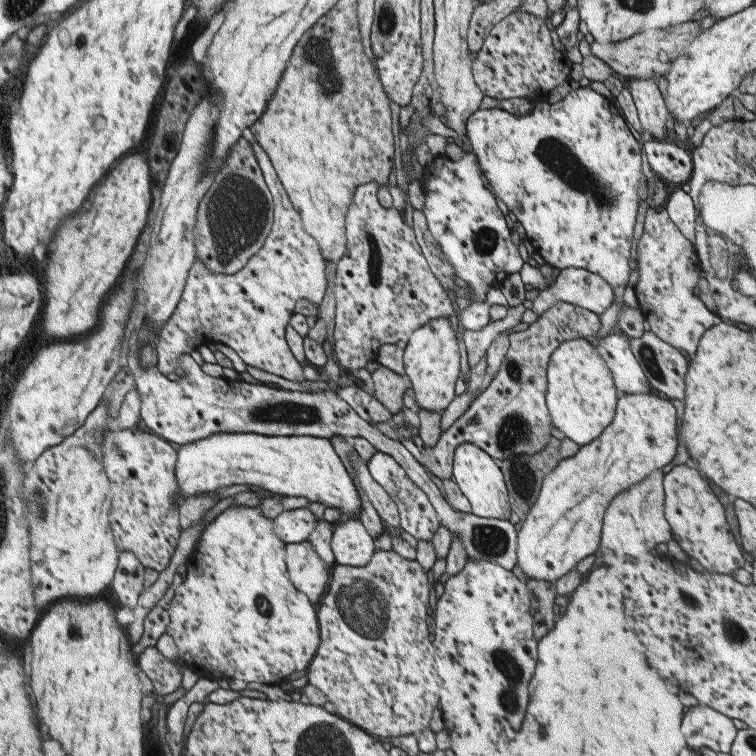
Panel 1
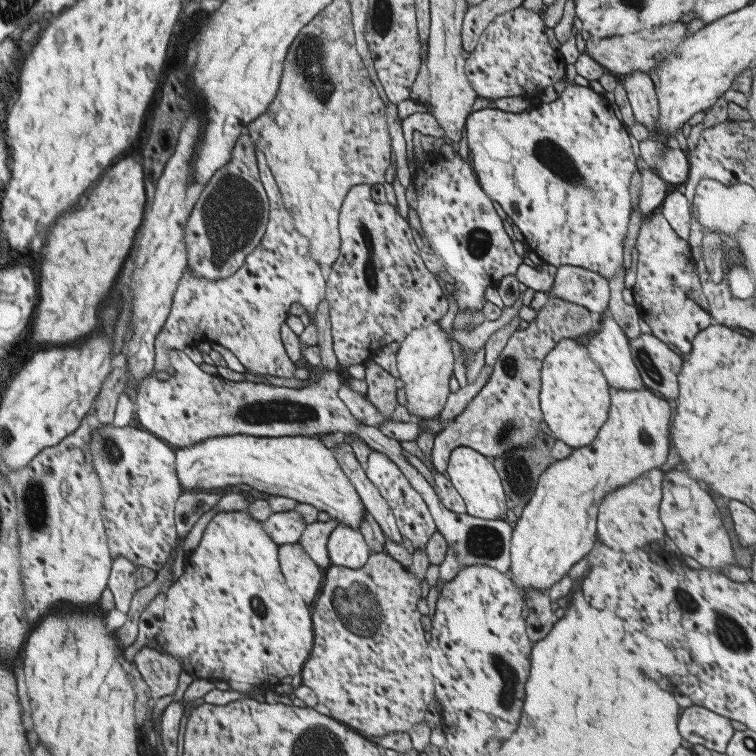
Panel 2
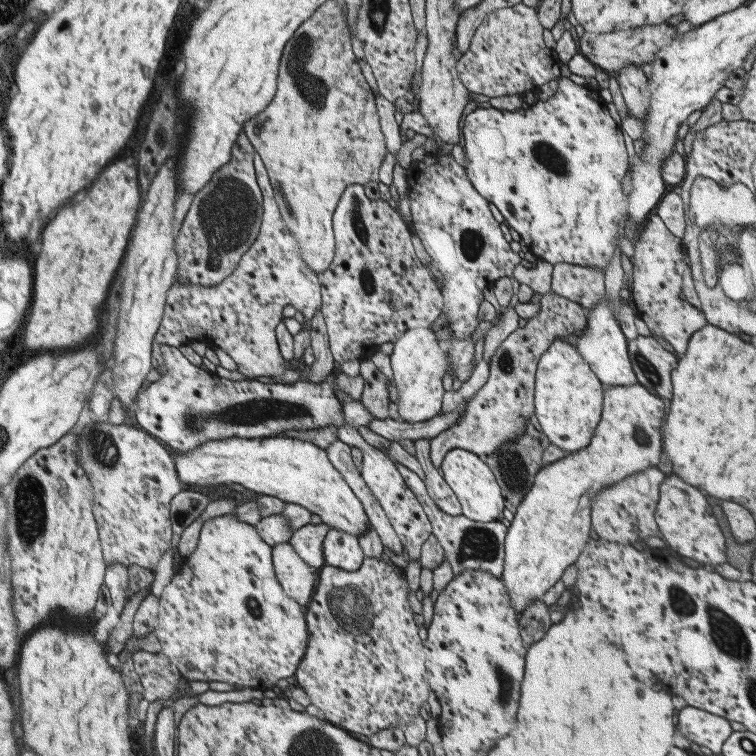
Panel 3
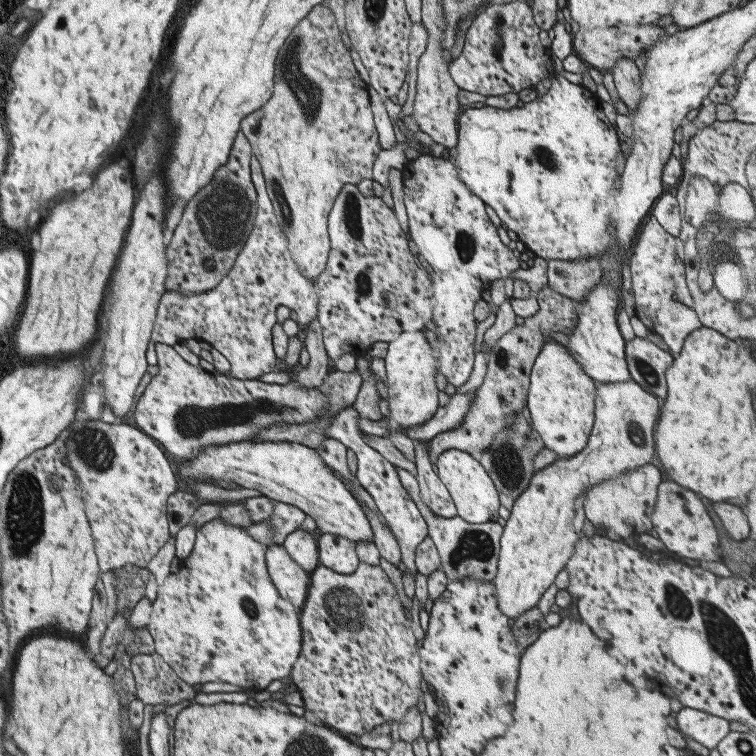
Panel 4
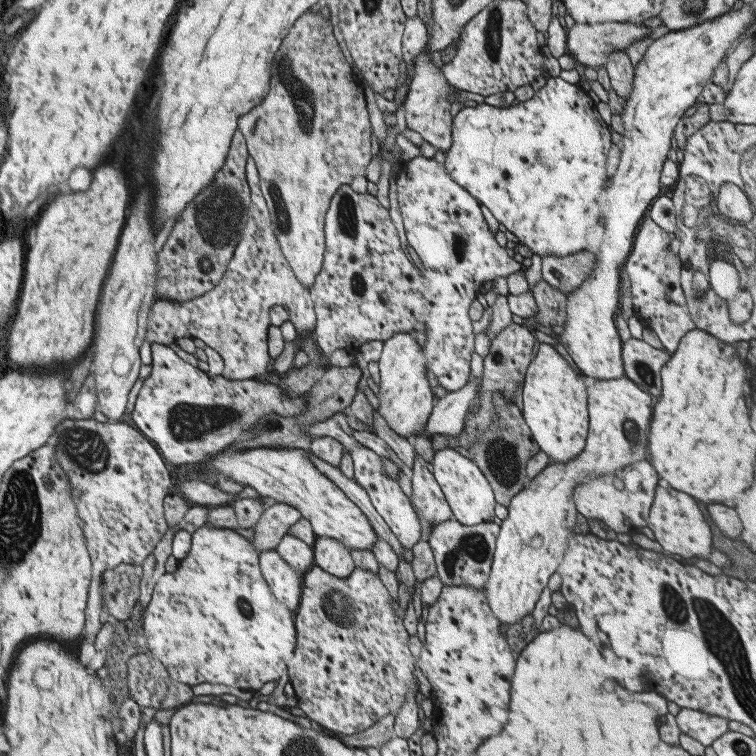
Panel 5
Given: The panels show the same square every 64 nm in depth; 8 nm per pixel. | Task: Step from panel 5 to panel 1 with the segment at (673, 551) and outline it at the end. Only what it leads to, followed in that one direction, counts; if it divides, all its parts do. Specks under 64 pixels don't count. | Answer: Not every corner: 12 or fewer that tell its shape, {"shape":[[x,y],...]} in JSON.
{"shape":[[663,476],[671,538],[707,572],[747,568],[709,484]]}

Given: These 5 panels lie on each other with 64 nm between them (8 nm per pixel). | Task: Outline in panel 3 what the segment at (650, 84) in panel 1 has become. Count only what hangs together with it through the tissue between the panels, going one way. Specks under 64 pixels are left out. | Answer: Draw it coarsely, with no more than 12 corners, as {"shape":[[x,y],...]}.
{"shape":[[635,64],[613,72],[629,116],[647,114],[647,78]]}

